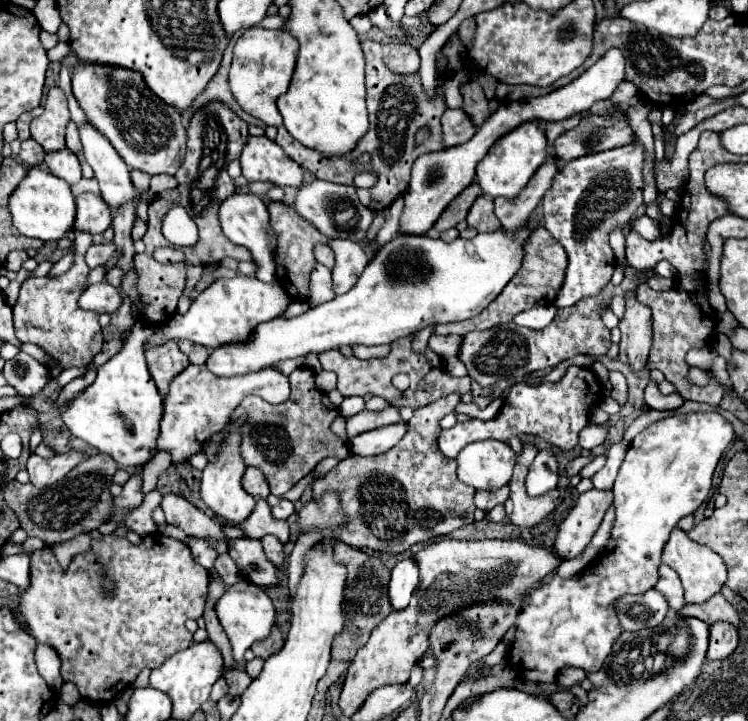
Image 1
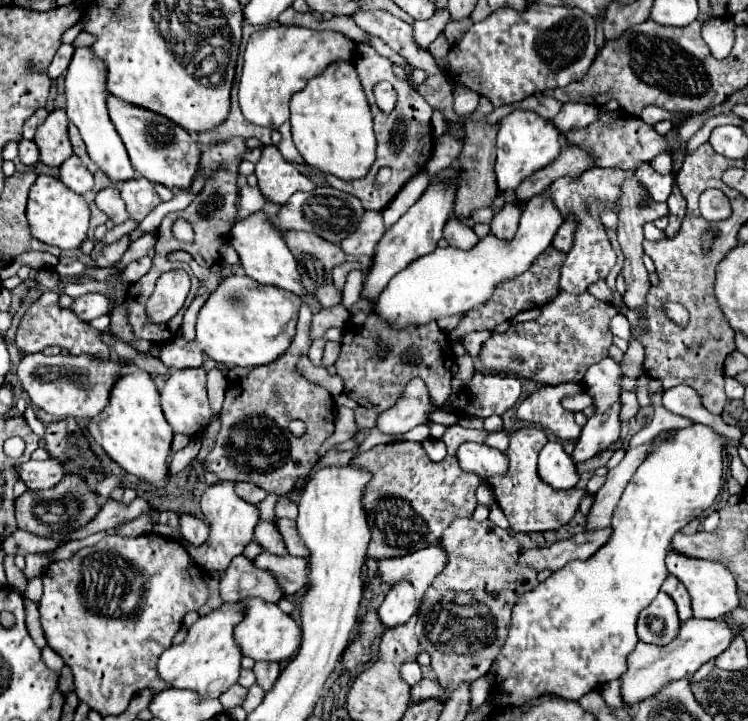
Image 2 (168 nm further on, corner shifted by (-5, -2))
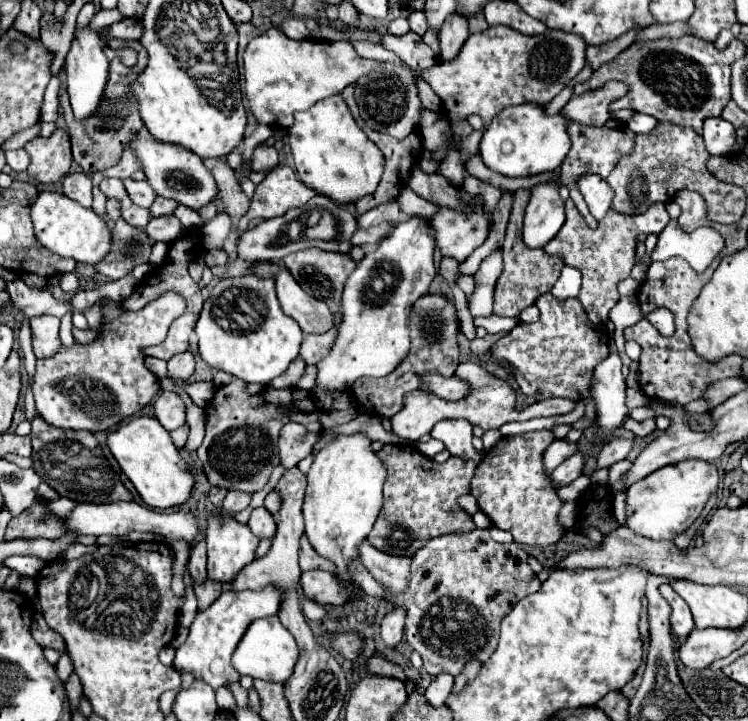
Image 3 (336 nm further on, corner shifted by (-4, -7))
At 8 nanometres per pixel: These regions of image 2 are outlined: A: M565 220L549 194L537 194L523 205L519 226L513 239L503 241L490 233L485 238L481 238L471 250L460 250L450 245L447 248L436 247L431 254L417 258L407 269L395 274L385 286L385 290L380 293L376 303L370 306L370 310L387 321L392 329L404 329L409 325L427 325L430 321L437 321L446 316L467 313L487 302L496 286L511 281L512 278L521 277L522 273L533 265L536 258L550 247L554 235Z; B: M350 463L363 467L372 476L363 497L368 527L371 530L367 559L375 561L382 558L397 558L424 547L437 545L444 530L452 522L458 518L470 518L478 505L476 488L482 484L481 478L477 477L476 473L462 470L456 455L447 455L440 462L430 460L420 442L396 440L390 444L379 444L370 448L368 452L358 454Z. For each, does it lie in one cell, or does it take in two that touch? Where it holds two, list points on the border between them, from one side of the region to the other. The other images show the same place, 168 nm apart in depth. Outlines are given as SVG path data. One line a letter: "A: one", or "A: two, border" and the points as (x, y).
A: one
B: one

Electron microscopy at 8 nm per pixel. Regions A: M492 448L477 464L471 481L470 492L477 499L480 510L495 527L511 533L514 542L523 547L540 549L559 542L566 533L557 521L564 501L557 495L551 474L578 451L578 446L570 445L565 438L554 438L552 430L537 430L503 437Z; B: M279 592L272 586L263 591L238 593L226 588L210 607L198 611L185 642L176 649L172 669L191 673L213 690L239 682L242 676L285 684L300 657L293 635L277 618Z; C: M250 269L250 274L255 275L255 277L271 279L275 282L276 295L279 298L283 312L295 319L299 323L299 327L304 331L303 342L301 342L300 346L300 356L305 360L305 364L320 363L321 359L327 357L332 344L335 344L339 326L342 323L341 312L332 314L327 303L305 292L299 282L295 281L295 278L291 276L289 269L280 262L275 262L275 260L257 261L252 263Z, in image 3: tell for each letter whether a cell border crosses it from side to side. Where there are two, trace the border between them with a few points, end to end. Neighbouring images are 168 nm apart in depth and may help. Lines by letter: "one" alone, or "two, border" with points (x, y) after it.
A: two, border (554, 438), (542, 453), (541, 458), (543, 473), (550, 480)
B: two, border (275, 614), (257, 618), (238, 640), (231, 656), (231, 664), (242, 675)
C: two, border (334, 314), (332, 326), (329, 330), (323, 333), (304, 334)

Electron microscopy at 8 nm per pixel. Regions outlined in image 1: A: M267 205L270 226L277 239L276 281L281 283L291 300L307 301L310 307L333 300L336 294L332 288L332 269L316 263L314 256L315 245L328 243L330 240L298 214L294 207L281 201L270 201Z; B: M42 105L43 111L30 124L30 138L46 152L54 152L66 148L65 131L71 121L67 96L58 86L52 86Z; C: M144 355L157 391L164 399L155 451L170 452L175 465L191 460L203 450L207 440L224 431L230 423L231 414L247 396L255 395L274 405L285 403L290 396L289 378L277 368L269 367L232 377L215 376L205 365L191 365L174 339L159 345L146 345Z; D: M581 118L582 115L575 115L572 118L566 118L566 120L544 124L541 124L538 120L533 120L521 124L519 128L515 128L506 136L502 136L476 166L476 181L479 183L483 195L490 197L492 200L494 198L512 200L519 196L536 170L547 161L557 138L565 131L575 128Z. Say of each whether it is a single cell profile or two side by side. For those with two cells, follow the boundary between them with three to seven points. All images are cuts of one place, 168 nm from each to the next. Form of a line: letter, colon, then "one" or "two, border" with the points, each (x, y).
A: two, border (316, 263), (309, 275), (307, 300)
B: one
C: two, border (190, 365), (185, 367), (170, 382), (166, 396), (163, 398)
D: two, border (543, 124), (547, 147), (550, 150)

